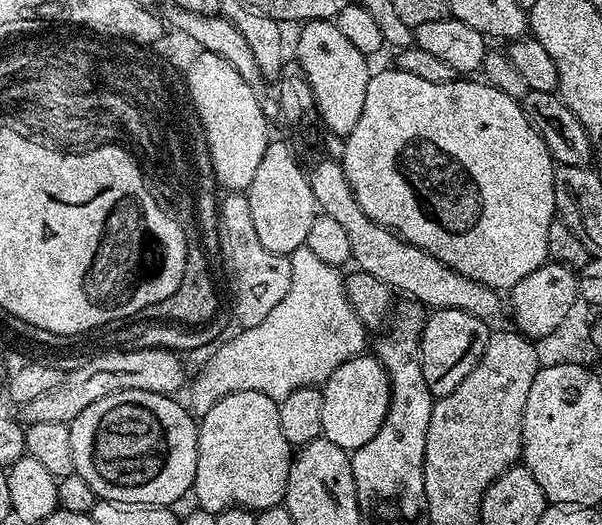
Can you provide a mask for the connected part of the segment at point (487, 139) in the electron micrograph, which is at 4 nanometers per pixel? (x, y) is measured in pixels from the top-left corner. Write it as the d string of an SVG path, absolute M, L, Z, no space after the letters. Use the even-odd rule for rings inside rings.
M395 68L384 70L381 74L373 73L366 84L366 104L362 104L362 116L358 116L358 124L354 124L354 132L350 132L343 139L344 158L342 157L342 165L346 172L346 180L350 182L350 188L358 200L362 212L366 212L366 216L370 216L370 220L387 226L388 229L393 232L398 232L405 242L410 243L411 246L417 246L426 252L430 252L430 256L442 260L442 264L454 268L454 272L458 272L470 280L474 280L478 284L488 286L491 290L508 292L511 291L514 284L518 284L518 280L524 279L525 276L530 276L530 272L534 272L537 268L543 266L545 262L549 261L546 236L550 233L550 224L557 217L556 205L554 204L554 172L556 171L556 166L553 163L550 152L546 148L546 144L542 140L542 136L538 136L538 132L530 124L528 117L524 115L523 105L521 105L517 99L506 96L506 92L498 92L498 88L488 85L488 83L483 80L477 80L477 82L472 81L476 80L457 80L454 82L447 82L446 84L430 84L430 80L422 80L419 76L410 76L410 72L402 72Z

